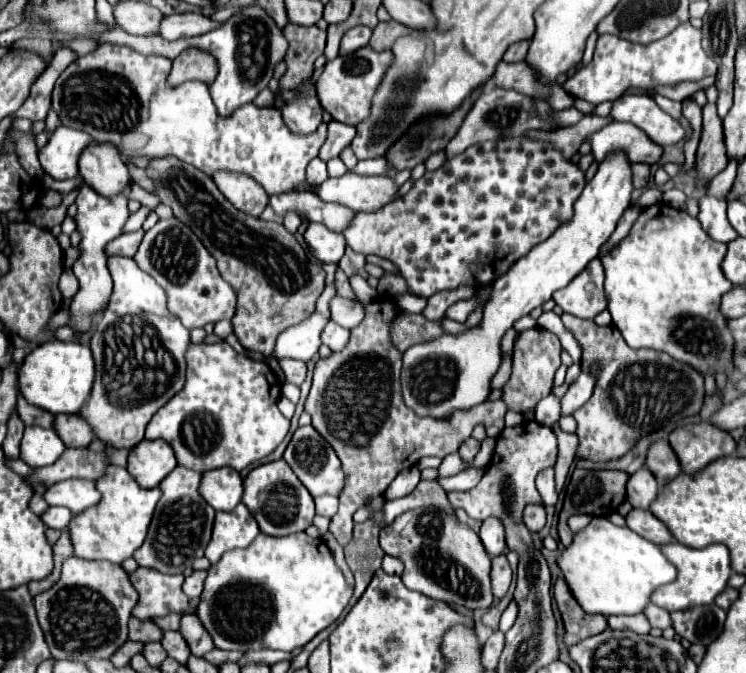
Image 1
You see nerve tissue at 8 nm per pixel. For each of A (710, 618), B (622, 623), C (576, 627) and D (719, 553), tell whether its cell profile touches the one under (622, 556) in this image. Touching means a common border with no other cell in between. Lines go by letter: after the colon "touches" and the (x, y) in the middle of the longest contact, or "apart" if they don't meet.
A: apart
B: touches (625, 614)
C: touches (579, 603)
D: touches (673, 565)

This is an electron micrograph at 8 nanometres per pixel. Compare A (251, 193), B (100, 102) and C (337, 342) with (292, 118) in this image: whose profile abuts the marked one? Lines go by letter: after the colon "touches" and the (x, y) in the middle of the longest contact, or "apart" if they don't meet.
A: apart
B: touches (292, 131)
C: apart

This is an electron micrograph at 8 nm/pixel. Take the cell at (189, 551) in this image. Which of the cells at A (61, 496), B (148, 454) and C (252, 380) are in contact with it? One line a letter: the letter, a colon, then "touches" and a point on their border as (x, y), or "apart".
A: apart
B: touches (167, 475)
C: touches (190, 468)

